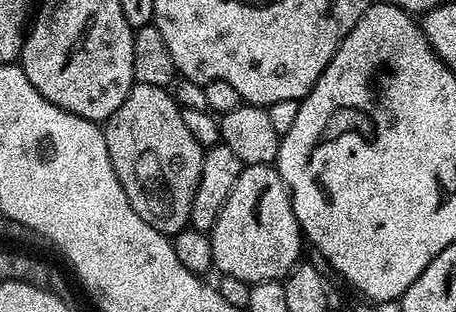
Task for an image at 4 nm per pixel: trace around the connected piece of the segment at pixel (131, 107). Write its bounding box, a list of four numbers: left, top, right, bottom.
[102,83,205,237]

